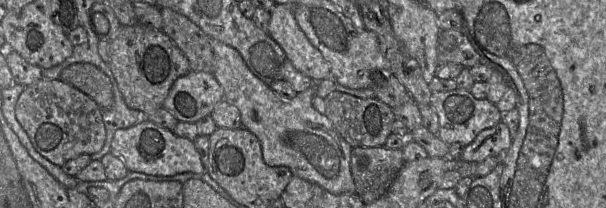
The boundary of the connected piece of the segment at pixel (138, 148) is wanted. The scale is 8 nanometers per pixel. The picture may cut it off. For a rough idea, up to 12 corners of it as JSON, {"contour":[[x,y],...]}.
{"contour":[[144,120],[115,131],[129,171],[206,172],[193,141]]}

